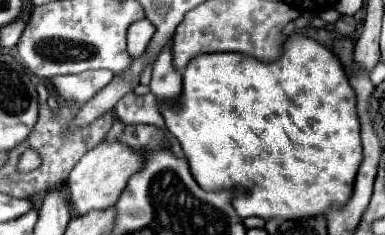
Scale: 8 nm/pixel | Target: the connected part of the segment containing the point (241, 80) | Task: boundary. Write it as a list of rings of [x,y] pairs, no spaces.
[[[298,33],[290,35],[284,41],[278,59],[274,59],[274,61],[260,61],[256,57],[246,57],[242,53],[202,53],[202,55],[196,55],[182,69],[182,93],[180,93],[180,97],[176,101],[168,101],[168,103],[158,101],[158,109],[164,117],[166,129],[182,145],[182,151],[188,157],[192,175],[202,189],[220,191],[220,189],[230,189],[232,185],[244,185],[250,189],[250,195],[240,195],[234,199],[234,209],[238,211],[240,217],[252,217],[252,215],[258,215],[262,219],[314,217],[320,213],[328,213],[328,209],[332,205],[336,205],[336,207],[344,205],[352,193],[354,177],[356,177],[356,171],[362,163],[362,141],[360,141],[360,121],[356,115],[356,95],[346,79],[346,73],[344,73],[340,59],[330,49],[326,49],[324,45],[316,43],[310,37],[304,37]]]

